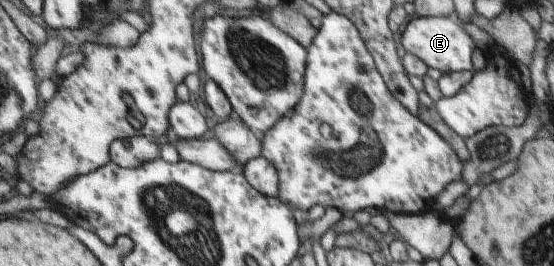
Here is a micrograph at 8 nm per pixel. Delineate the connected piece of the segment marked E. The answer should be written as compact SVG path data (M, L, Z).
M413 16L405 30L401 30L398 43L403 46L405 52L422 60L427 68L435 68L443 74L471 70L471 56L477 50L475 40L461 26L461 22L453 17Z

